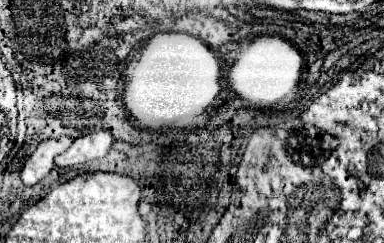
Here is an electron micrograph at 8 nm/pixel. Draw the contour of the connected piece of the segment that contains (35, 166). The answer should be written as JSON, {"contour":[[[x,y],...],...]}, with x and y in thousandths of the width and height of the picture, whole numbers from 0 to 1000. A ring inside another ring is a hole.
{"contour":[[[151,560],[135,576],[104,584],[99,609],[89,617],[89,634],[68,658],[68,675],[57,691],[57,749],[68,765],[89,765],[109,733],[120,733],[130,716],[130,700],[141,691],[141,650],[151,634],[161,634],[182,593],[188,593],[188,576],[177,560]]]}

